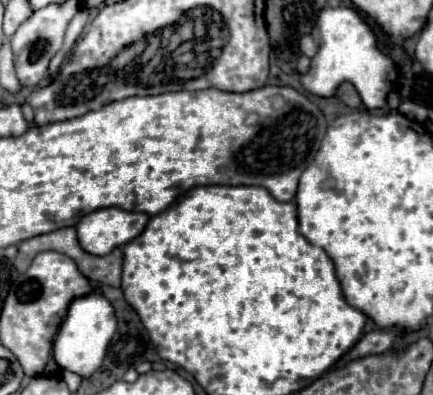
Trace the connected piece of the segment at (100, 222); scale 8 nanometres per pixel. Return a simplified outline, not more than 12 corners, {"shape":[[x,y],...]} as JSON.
{"shape":[[121,208],[85,214],[81,248],[103,256],[137,238],[147,214]]}

